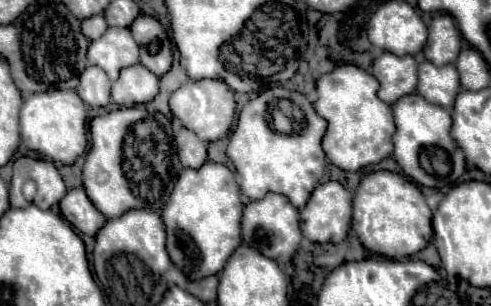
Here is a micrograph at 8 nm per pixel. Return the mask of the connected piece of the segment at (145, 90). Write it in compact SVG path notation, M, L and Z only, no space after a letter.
M142 64L122 70L120 78L112 84L112 100L120 106L136 106L154 100L158 94L160 78L150 74Z

